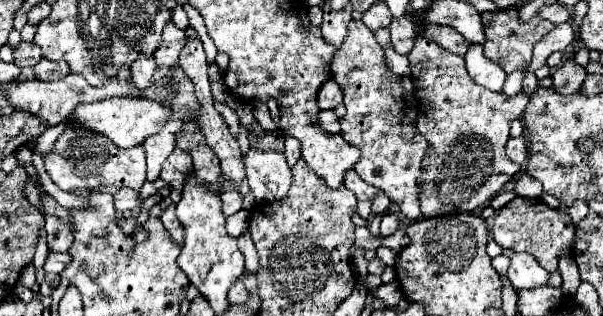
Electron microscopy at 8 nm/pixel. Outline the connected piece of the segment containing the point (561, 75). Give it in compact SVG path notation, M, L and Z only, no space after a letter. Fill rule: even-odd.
M571 57L567 61L563 61L563 65L553 73L553 89L557 93L563 93L563 95L571 95L575 91L579 91L583 79L587 77L585 69L579 67Z

